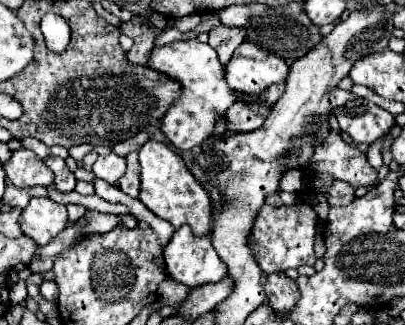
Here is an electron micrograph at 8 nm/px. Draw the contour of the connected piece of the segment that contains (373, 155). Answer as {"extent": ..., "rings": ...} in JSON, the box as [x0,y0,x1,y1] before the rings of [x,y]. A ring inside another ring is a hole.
{"extent":[366,138,385,171],"rings":[[[380,138],[380,140],[377,140],[373,144],[371,144],[369,146],[369,149],[366,155],[368,163],[377,171],[383,165],[381,149],[382,149],[382,144],[383,144],[384,139],[385,138]]]}

